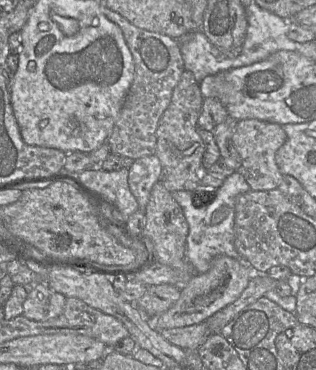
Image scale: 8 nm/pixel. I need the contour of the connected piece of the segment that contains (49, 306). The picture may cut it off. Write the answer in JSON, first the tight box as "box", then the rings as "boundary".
{"box":[22,282,66,321],"boundary":[[[37,282],[29,287],[22,315],[34,321],[47,321],[58,317],[65,303],[66,296],[51,290],[44,282]]]}

